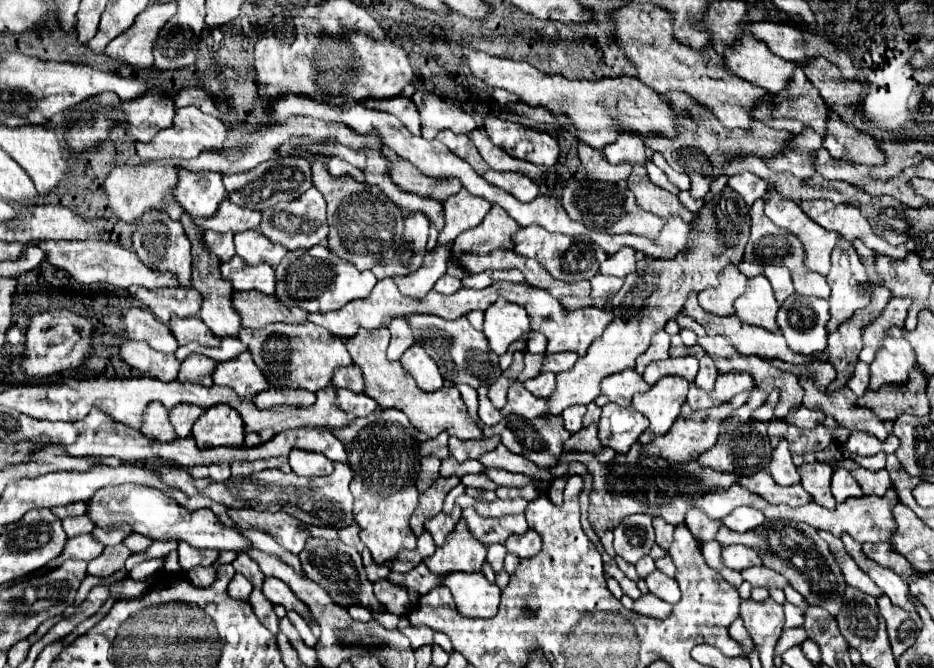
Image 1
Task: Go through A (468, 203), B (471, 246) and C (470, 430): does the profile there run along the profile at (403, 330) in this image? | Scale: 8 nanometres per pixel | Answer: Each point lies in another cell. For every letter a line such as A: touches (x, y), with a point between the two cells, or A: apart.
A: apart
B: apart
C: touches (387, 347)

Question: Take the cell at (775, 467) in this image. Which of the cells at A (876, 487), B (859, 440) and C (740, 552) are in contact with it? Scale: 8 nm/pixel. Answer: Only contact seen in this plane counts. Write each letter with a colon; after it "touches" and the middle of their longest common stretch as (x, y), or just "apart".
A: apart
B: apart
C: apart

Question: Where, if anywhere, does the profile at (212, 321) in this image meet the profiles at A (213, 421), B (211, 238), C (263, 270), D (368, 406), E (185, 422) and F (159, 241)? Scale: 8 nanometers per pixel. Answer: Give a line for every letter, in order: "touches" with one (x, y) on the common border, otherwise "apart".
A: apart
B: touches (209, 249)
C: touches (224, 278)
D: apart
E: apart
F: touches (190, 250)

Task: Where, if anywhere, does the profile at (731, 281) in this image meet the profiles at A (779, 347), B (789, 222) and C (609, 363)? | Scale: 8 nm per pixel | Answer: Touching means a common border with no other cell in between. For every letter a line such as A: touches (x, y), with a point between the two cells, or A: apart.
A: touches (707, 310)
B: apart
C: touches (717, 277)

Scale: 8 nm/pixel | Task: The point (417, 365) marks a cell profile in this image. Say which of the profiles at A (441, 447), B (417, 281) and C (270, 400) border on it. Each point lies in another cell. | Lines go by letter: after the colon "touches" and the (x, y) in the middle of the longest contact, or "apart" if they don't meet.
A: apart
B: apart
C: apart

